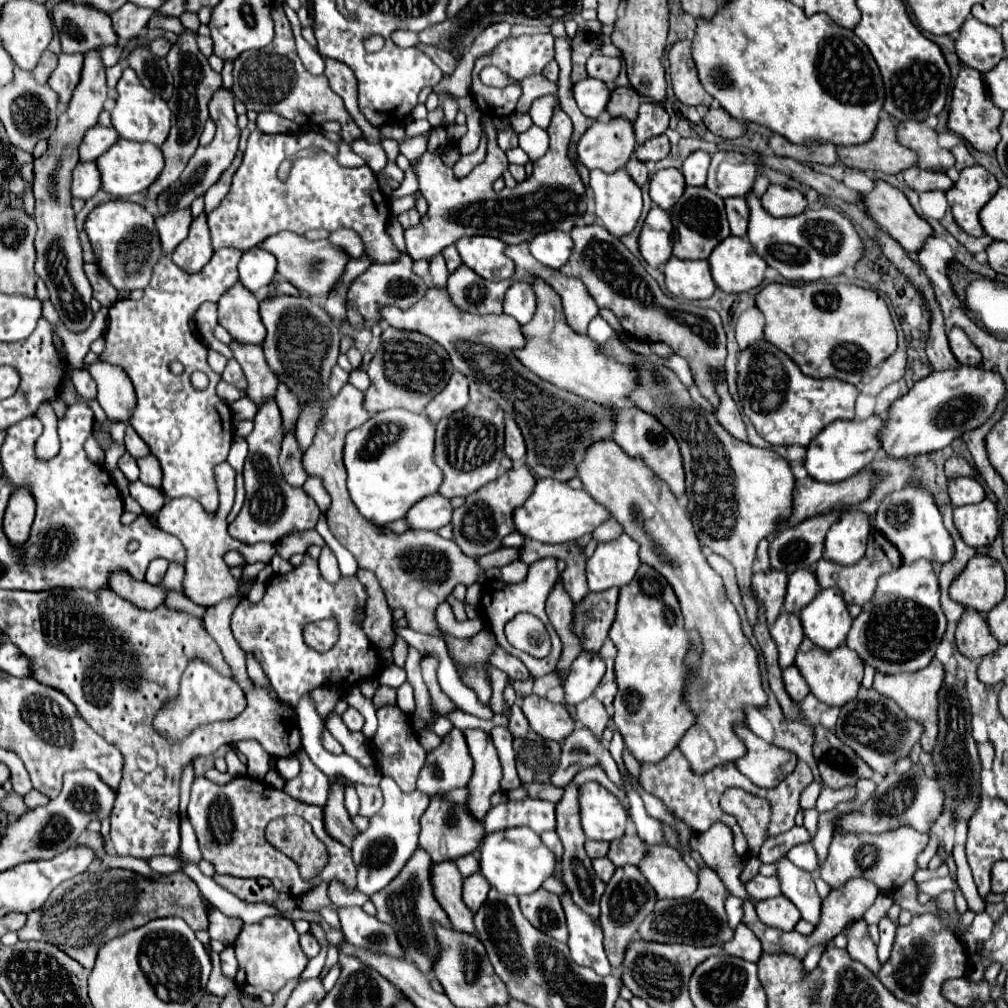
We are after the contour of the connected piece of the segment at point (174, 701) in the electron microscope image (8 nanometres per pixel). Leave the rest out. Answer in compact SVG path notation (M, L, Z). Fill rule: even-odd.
M192 661L180 679L178 695L164 703L153 720L153 727L162 739L170 743L178 743L184 741L196 727L202 727L218 719L232 719L238 713L242 713L244 707L246 707L244 691L236 687L232 679L220 677L216 671L212 671L212 667L208 667L202 661Z

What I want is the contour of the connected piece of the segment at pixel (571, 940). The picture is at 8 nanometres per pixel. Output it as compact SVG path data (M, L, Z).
M566 891L560 895L562 909L566 913L566 923L568 923L568 947L572 959L582 965L590 967L598 975L610 975L610 963L604 953L602 945L602 929L596 923L594 917L584 913L574 901L572 895Z

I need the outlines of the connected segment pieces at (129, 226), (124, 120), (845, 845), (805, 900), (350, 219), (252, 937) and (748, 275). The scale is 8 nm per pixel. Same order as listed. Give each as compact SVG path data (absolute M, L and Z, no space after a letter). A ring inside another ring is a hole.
M116 199L92 209L84 223L84 231L90 237L100 273L120 293L144 289L152 279L156 263L166 255L160 245L160 235L156 237L154 217L138 203Z
M130 67L124 69L116 91L118 91L118 97L112 109L112 127L116 129L116 133L122 139L130 139L138 143L146 141L146 143L154 143L156 147L162 147L162 143L168 139L168 133L170 133L170 109L166 101L162 101L152 91L148 91Z
M900 827L894 831L884 831L880 835L836 831L832 837L828 857L820 865L820 875L832 889L840 887L842 883L854 877L866 877L874 881L880 887L880 891L890 891L892 887L898 889L906 879L910 879L916 873L918 869L916 859L926 849L926 845L928 845L928 835L912 827Z
M786 857L780 859L776 867L778 867L778 879L782 883L782 893L798 907L802 919L806 919L812 925L818 925L822 913L822 899L816 893L812 875L808 871L798 869Z
M254 131L248 137L248 147L240 169L234 173L232 187L222 203L208 215L208 225L212 233L212 247L236 247L248 251L256 247L264 237L278 231L294 231L304 235L310 229L352 229L364 243L366 255L372 263L392 263L402 253L394 245L388 233L390 221L390 203L376 201L372 191L376 191L378 181L374 171L368 165L346 169L340 167L334 159L338 145L326 139L322 133L294 133L294 135L266 135ZM320 147L324 153L310 159L294 159L292 169L286 181L278 179L278 167L284 159L294 157L300 149Z
M264 917L260 923L254 925L244 925L242 933L238 935L234 943L236 959L240 963L240 973L238 973L238 989L244 993L258 997L262 991L272 991L278 993L290 979L300 977L300 973L308 965L308 957L298 945L298 933L294 931L294 925L290 919L284 917ZM246 983L252 985L254 989L246 989Z
M726 237L708 257L712 279L724 293L744 293L764 281L766 261L756 255L748 239Z

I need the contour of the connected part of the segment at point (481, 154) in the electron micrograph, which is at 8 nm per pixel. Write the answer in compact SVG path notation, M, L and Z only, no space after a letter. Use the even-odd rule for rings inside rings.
M483 132L478 149L469 155L462 155L457 163L452 167L456 178L462 178L468 175L472 169L480 164L486 156L487 136Z

